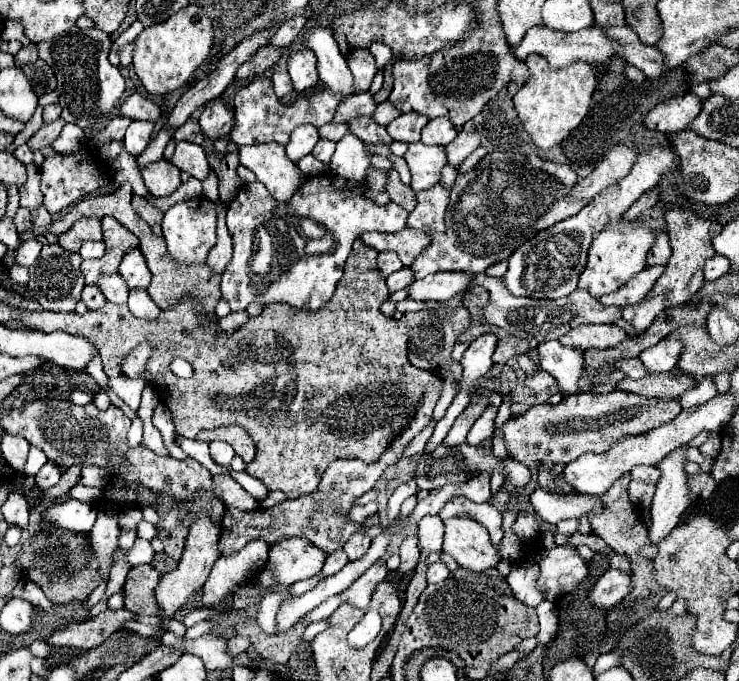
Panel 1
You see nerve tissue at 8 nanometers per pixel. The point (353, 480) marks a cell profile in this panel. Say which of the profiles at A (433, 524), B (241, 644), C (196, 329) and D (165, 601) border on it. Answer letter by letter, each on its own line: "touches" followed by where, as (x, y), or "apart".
A: apart
B: apart
C: touches (342, 458)
D: touches (218, 541)

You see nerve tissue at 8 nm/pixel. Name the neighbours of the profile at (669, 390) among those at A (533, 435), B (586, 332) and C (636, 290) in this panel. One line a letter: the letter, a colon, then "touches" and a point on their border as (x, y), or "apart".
A: touches (646, 396)
B: apart
C: apart

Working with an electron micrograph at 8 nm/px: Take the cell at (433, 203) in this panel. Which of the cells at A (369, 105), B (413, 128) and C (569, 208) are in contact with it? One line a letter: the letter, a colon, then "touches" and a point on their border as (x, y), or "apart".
A: apart
B: apart
C: touches (444, 216)

